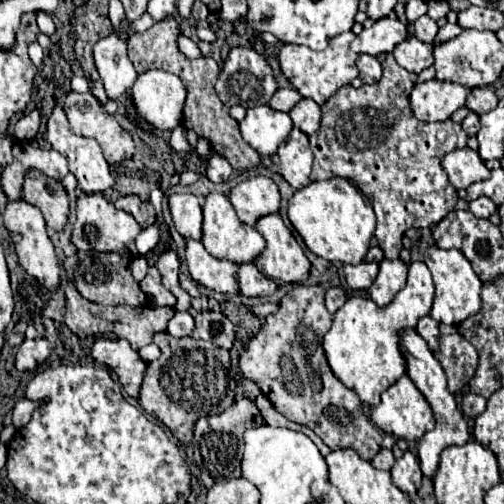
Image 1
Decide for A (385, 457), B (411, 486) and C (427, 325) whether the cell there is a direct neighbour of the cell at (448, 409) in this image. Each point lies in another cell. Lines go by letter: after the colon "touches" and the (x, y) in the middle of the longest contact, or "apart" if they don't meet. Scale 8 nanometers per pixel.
A: apart
B: touches (418, 462)
C: touches (424, 341)

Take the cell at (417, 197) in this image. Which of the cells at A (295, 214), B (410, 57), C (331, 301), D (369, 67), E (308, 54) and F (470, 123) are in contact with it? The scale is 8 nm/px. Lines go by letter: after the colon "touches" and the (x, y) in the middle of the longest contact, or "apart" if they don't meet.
A: touches (359, 189)
B: touches (400, 65)
C: apart
D: touches (377, 80)
E: touches (334, 93)
F: touches (464, 129)

